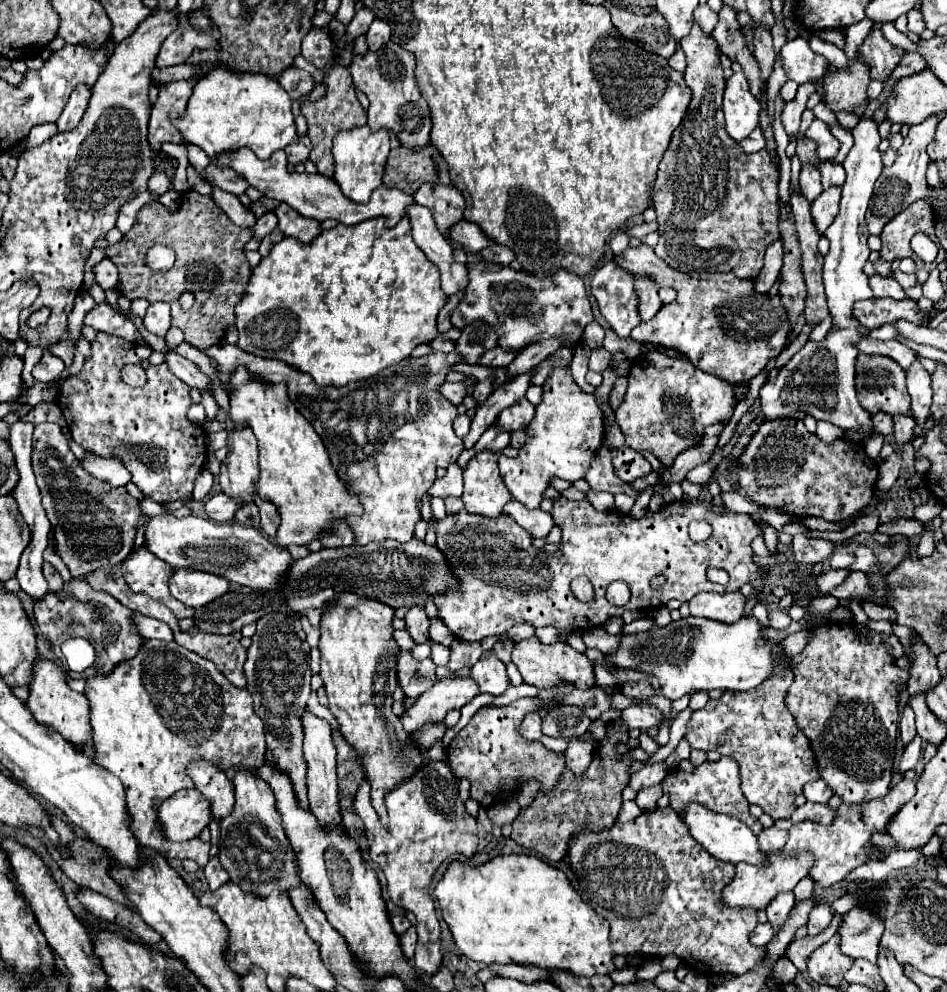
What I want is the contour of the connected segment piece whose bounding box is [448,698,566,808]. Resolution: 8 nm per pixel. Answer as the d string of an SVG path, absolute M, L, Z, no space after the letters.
M520 698L520 700L512 702L510 706L502 706L502 708L480 708L474 714L474 718L468 722L468 726L464 726L460 730L460 734L448 746L448 760L450 760L452 772L458 778L470 778L470 782L472 782L470 794L478 804L488 808L492 804L498 804L500 800L508 800L520 788L520 784L530 778L540 780L542 790L550 790L560 780L560 774L566 766L564 754L554 754L554 752L546 750L540 742L528 742L526 738L520 738L520 718L524 718L528 712L540 710L540 708L544 708L544 706L540 706L536 698Z

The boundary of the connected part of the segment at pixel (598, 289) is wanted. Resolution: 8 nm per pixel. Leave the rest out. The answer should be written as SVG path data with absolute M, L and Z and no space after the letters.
M606 262L602 268L594 272L590 288L610 328L620 338L630 336L632 328L640 324L634 276L616 266L614 262Z

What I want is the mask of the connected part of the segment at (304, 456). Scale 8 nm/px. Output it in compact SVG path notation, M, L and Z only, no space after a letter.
M240 366L232 376L230 416L236 426L240 426L242 420L248 420L256 434L260 466L256 492L262 500L268 500L278 508L280 526L276 540L280 546L286 548L290 544L310 544L322 534L330 534L336 520L362 514L356 494L350 494L348 484L332 468L320 436L290 402L286 384L250 380L248 370Z

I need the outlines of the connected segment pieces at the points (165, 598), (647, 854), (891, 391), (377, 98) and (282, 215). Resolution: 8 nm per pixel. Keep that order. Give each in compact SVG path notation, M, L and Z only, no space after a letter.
M146 546L136 548L120 564L120 570L132 592L146 592L154 600L168 606L178 620L190 618L194 614L192 608L178 602L168 590L168 580L174 574L174 568L156 558Z
M670 806L642 812L636 820L626 824L616 822L612 830L596 834L584 830L584 834L576 834L570 844L568 856L580 882L580 896L608 920L612 950L616 954L638 954L642 958L664 958L674 954L696 970L714 970L712 974L730 972L736 976L752 970L764 958L764 948L756 948L748 940L758 924L758 912L728 910L726 906L720 906L720 890L734 878L736 866L712 858L698 842L694 842L686 824Z
M858 354L856 358L856 394L860 406L864 406L866 412L888 412L888 414L910 414L910 394L906 390L906 378L904 370L892 362L892 358L886 356L868 356Z
M388 42L378 52L366 52L366 56L354 56L350 66L354 78L354 88L362 90L368 100L368 126L370 130L392 130L396 132L402 146L408 150L420 150L430 144L430 110L426 100L420 96L416 78L414 78L414 56L402 50L398 44Z
M280 204L274 212L278 216L278 228L286 236L298 238L300 242L310 242L322 232L320 222L316 222L314 218L304 218L296 210L292 210L288 204Z

